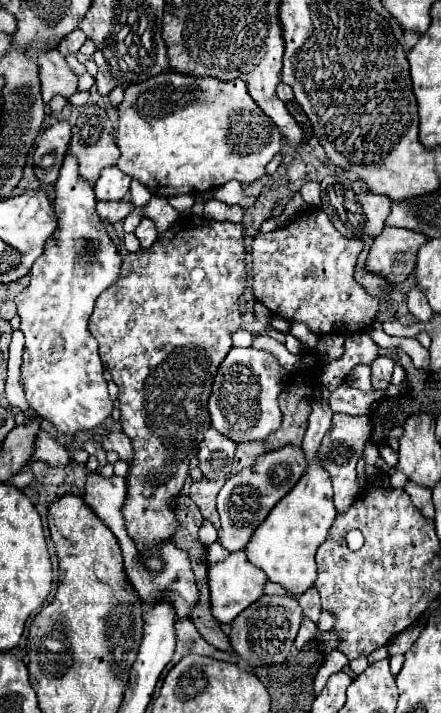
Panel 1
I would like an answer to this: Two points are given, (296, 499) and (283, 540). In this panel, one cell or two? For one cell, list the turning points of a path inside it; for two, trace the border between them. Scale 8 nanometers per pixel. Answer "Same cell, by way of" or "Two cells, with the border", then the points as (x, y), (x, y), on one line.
Same cell, by way of (286, 520)

